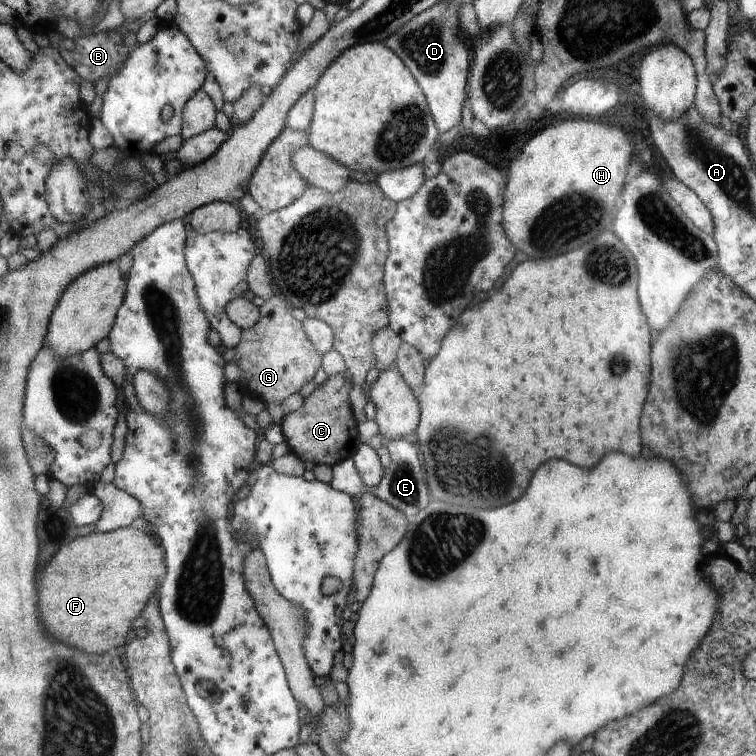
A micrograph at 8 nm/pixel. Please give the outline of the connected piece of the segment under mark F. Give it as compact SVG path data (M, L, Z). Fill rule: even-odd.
M138 525L108 533L95 531L71 542L69 546L63 546L47 566L39 584L39 612L45 622L45 628L59 640L85 648L84 651L89 653L117 652L117 649L127 642L127 634L133 626L133 620L142 616L150 600L157 596L162 580L168 575L165 557L162 544Z

